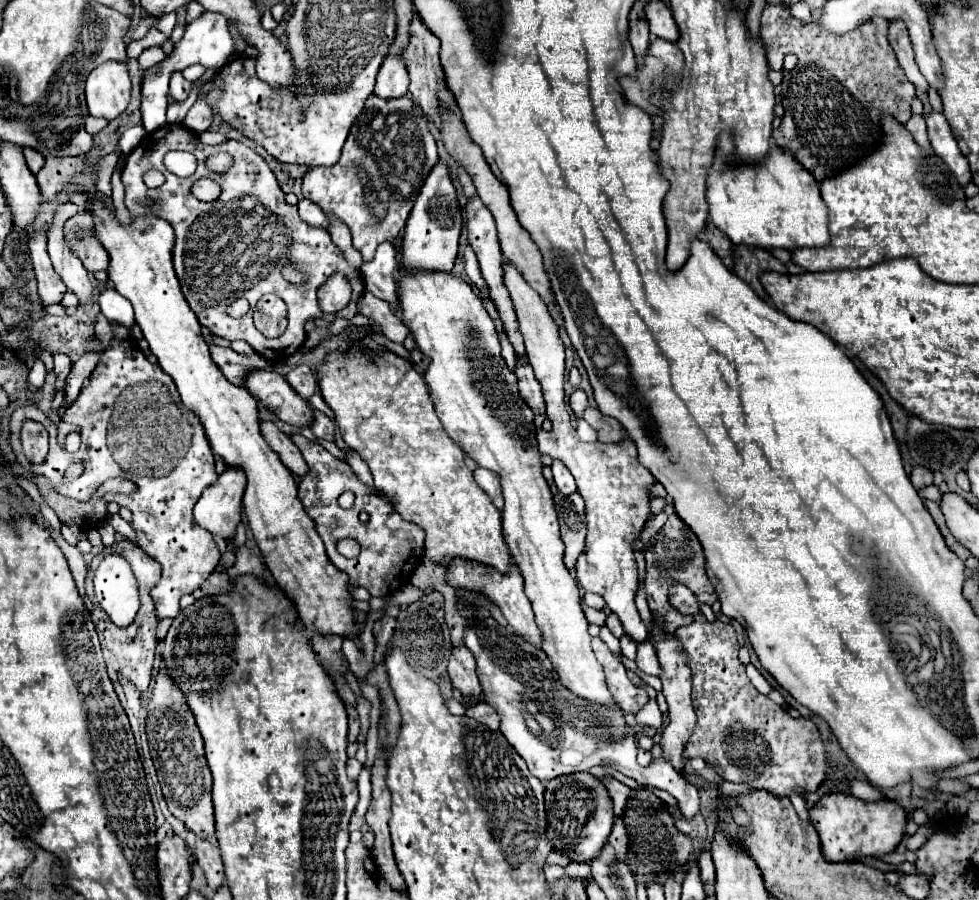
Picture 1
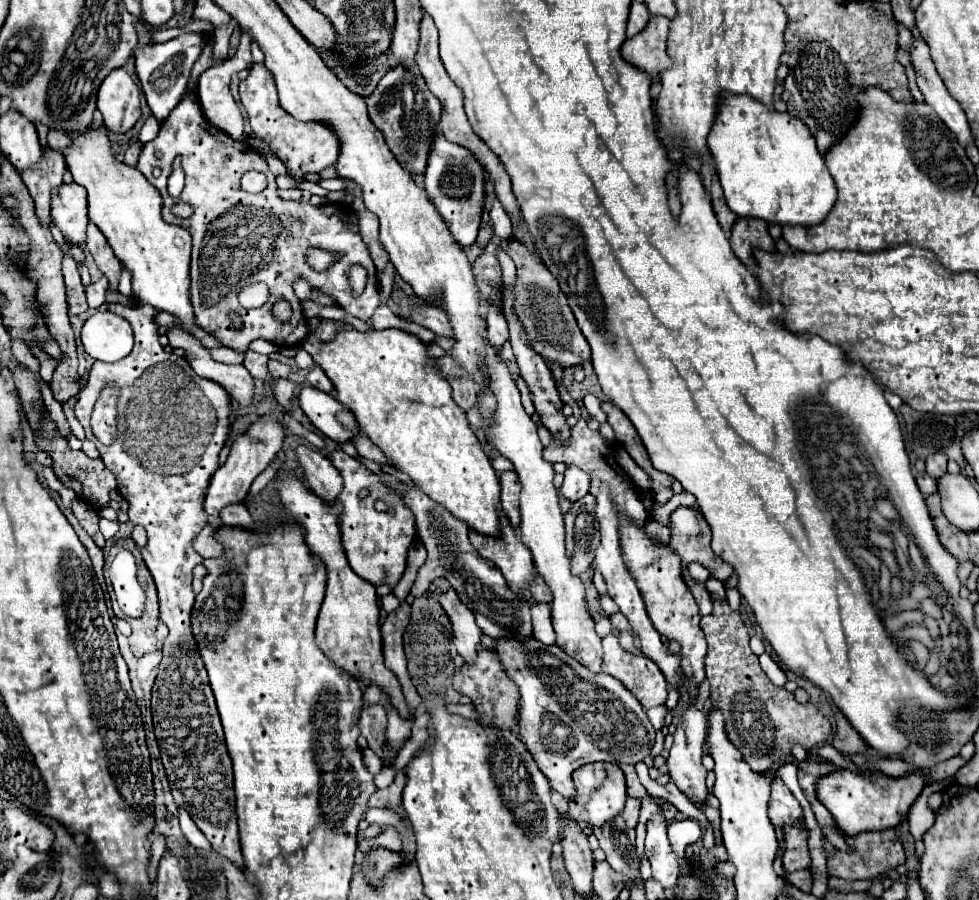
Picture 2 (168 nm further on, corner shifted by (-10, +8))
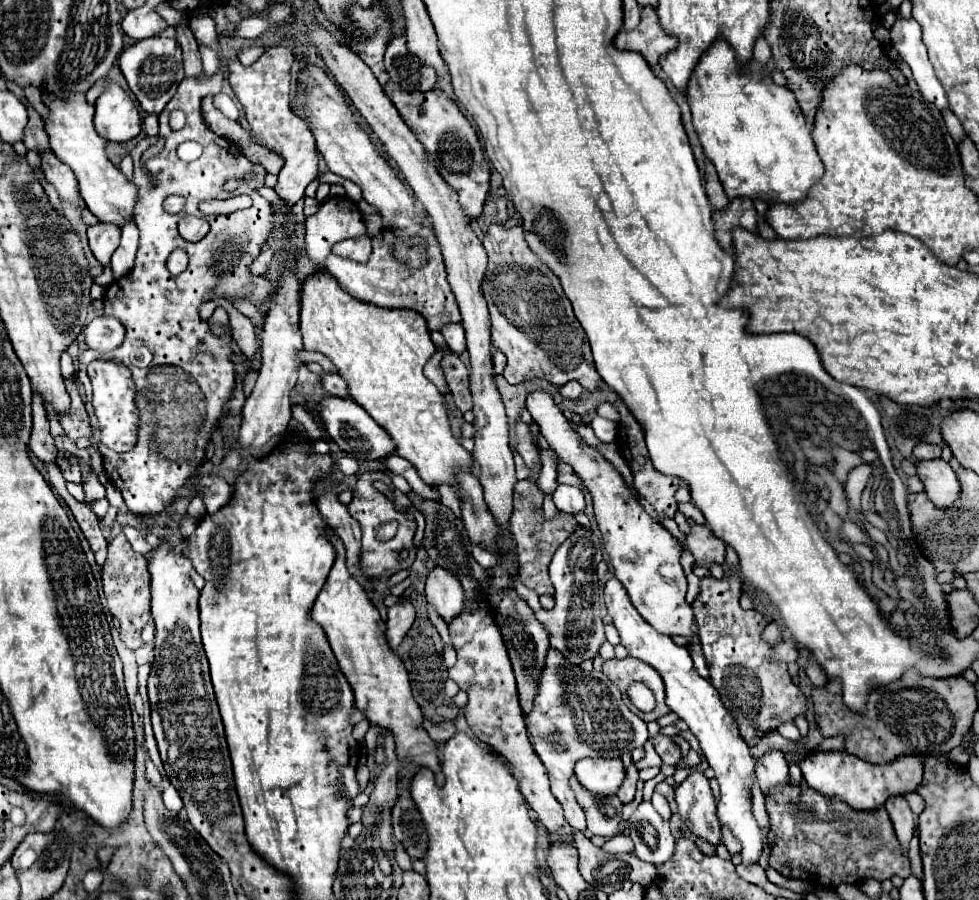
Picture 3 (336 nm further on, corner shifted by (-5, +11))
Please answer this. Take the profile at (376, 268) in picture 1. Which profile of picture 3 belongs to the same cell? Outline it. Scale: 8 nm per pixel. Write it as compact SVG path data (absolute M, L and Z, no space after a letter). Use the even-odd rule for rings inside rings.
M445 323L445 327L441 327L441 335L445 337L449 349L453 353L463 353L465 351L465 333L463 333L463 327L461 323Z

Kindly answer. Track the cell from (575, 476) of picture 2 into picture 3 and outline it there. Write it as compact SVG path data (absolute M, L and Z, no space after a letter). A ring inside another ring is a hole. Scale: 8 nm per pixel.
M559 485L553 493L553 503L557 509L565 511L565 513L577 513L583 511L585 501L583 501L583 491L577 487L569 487L569 485Z

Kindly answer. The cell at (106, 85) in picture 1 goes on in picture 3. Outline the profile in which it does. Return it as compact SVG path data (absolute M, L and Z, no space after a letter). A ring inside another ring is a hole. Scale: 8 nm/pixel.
M109 81L95 103L95 129L107 141L123 143L141 133L141 115L119 83Z

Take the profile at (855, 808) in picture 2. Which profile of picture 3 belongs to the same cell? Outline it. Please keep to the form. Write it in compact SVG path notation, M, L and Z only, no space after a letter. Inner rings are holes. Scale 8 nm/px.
M845 751L811 753L799 763L803 777L809 787L825 797L837 797L843 803L855 807L857 811L873 811L883 807L891 795L907 795L917 791L923 781L923 763L919 757L901 757L889 765L873 765Z

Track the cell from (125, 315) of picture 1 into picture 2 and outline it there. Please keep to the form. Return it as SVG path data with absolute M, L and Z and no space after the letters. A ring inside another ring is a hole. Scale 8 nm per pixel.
M122 268L120 282L118 282L118 292L124 294L124 296L132 296L132 276L130 276L130 270L126 270L126 268Z

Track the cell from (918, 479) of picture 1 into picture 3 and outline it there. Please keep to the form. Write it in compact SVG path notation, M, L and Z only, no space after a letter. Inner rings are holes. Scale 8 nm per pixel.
M919 443L913 451L917 461L931 461L931 459L939 459L941 457L941 447L939 445L931 445L931 443Z

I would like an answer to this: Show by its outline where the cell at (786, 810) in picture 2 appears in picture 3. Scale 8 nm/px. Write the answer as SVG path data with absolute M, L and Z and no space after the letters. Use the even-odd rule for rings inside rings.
M767 751L761 759L757 759L757 783L763 795L769 795L773 787L785 785L789 781L787 759L781 751Z

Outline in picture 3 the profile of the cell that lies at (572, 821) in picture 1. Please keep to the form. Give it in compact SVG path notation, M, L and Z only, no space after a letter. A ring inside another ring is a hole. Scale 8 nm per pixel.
M581 759L575 763L575 777L591 795L615 795L625 779L621 759Z

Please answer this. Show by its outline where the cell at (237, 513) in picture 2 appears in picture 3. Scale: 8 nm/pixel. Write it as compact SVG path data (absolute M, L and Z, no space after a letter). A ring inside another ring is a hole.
M207 475L199 481L195 477L191 477L189 483L195 483L197 491L203 487L203 501L205 501L207 513L217 513L233 497L233 489L227 485L227 481L223 477L217 477L217 475Z

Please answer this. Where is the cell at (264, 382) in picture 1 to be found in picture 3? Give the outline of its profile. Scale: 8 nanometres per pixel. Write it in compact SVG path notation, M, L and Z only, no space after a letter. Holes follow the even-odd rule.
M327 395L319 401L317 409L319 409L319 417L321 417L327 433L331 435L331 439L343 451L351 453L353 457L367 459L367 461L377 461L377 459L383 459L389 453L393 453L393 441L389 439L389 435L353 399L337 399L333 395Z

